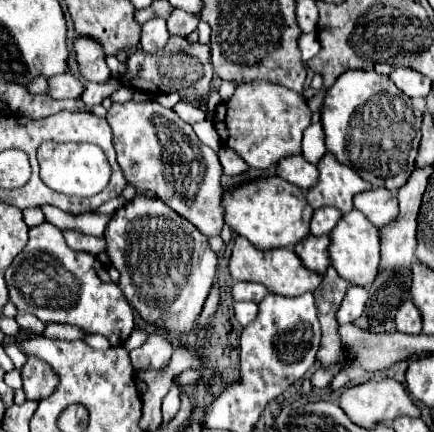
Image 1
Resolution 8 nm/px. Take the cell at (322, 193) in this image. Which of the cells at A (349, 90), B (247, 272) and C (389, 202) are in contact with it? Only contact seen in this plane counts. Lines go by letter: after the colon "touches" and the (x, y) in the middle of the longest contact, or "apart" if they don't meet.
A: touches (351, 168)
B: apart
C: touches (357, 193)

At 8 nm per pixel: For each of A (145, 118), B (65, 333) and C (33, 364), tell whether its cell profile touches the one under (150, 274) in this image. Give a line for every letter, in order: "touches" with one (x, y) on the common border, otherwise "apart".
A: touches (176, 212)
B: apart
C: apart

